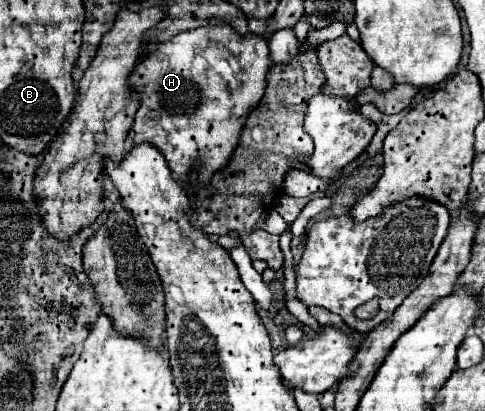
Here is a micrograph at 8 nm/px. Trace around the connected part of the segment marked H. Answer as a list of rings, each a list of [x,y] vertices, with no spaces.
[[[206,23],[202,27],[182,31],[170,37],[164,43],[158,43],[156,49],[144,57],[144,61],[134,69],[130,83],[140,93],[140,107],[134,117],[134,143],[148,141],[156,145],[170,169],[172,175],[184,183],[188,189],[188,171],[200,161],[200,185],[206,185],[206,179],[214,175],[214,171],[228,163],[230,151],[234,151],[238,143],[238,135],[242,131],[242,123],[246,123],[246,115],[260,103],[266,89],[266,75],[272,67],[268,39],[264,35],[246,33],[240,35],[228,23]]]

